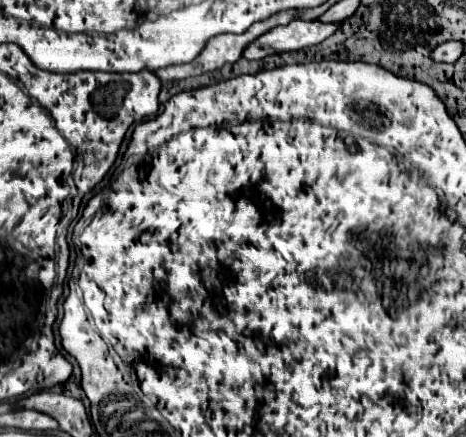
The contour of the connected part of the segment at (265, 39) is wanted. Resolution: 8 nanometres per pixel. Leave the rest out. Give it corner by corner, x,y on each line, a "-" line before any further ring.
293,19
285,27
275,27
261,35
259,39
251,41
245,47
243,57
249,61
263,59
273,53
285,53
285,51
299,51
311,45
319,45
329,35
335,33
339,23
319,23
319,21
299,21

